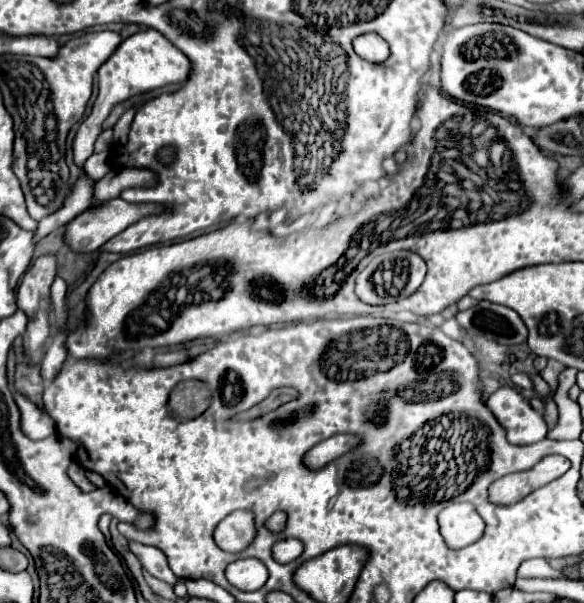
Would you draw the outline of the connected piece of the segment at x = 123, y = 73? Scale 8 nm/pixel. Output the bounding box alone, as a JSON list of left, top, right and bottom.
[72,29,190,167]

